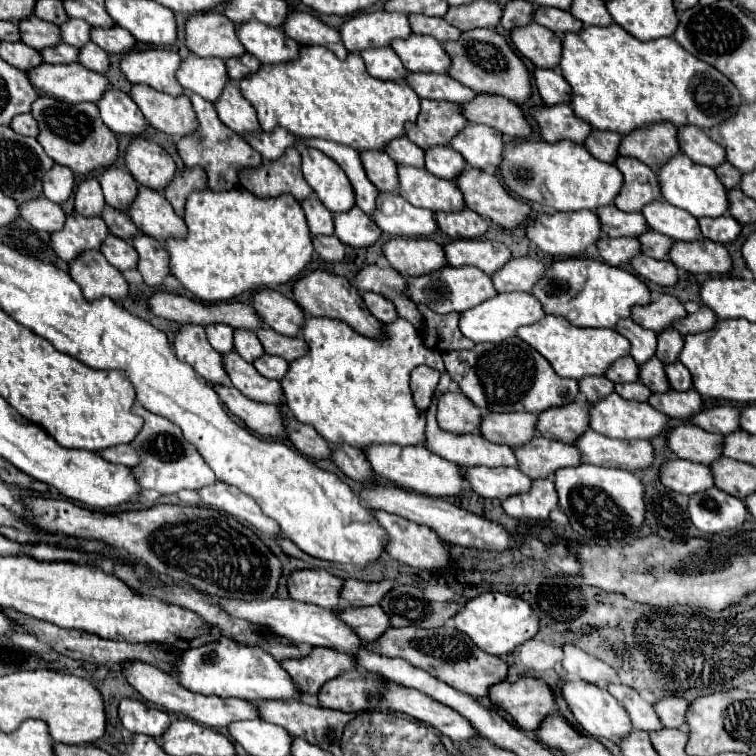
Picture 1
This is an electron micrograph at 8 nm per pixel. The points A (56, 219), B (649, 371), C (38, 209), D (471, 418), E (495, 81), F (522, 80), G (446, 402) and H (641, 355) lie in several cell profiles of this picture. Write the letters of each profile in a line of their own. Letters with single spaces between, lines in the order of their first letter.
A C
B
D G
E F
H

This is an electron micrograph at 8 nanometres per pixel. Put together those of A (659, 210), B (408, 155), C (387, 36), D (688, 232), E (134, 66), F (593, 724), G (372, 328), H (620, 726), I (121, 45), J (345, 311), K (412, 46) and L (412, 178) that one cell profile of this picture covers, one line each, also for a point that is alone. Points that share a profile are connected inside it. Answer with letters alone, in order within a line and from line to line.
A D
B
C
E
F H
G J
I
K
L

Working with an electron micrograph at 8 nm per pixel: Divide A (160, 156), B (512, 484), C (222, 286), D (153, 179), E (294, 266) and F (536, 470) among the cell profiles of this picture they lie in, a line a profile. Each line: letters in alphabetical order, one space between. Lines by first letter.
A D
B
C E
F

